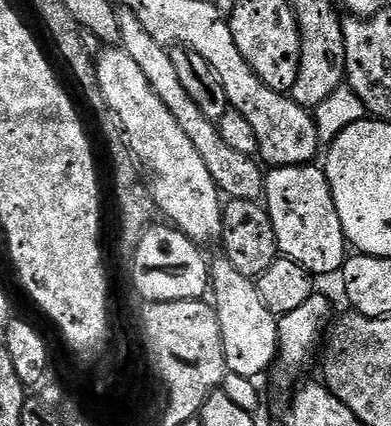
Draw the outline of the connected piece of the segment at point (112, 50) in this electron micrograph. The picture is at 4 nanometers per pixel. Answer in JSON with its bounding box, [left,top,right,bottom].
[97,46,224,246]

